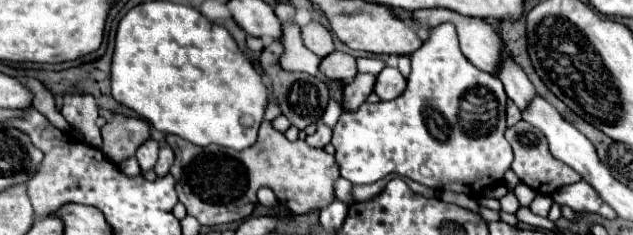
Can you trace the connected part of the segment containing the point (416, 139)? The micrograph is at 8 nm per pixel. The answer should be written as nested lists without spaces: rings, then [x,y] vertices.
[[[442,23],[438,27],[434,27],[430,31],[430,39],[418,49],[412,53],[412,73],[408,77],[408,87],[406,91],[392,99],[392,101],[378,101],[378,103],[368,103],[364,101],[356,111],[342,111],[336,127],[334,127],[334,135],[332,135],[332,145],[336,147],[336,163],[338,163],[338,171],[344,179],[348,179],[350,183],[354,185],[368,185],[368,183],[374,183],[382,177],[386,177],[388,173],[398,173],[402,177],[408,177],[412,181],[418,181],[426,187],[432,187],[432,189],[450,189],[450,191],[456,191],[460,185],[464,187],[470,187],[470,191],[474,191],[476,195],[470,195],[470,197],[480,197],[480,193],[486,189],[486,187],[494,187],[494,185],[500,185],[502,179],[504,179],[504,173],[510,169],[512,165],[512,149],[508,145],[508,141],[504,139],[504,131],[506,131],[506,93],[504,93],[504,87],[502,83],[498,83],[498,79],[490,73],[484,73],[484,71],[478,71],[460,51],[458,47],[458,37],[456,37],[456,29],[450,25],[450,23]]]

